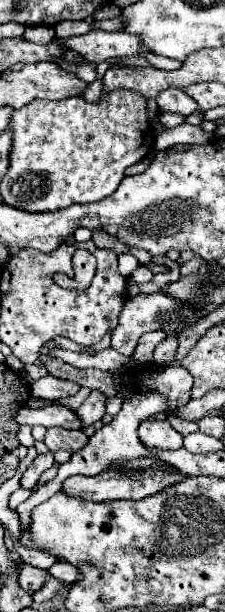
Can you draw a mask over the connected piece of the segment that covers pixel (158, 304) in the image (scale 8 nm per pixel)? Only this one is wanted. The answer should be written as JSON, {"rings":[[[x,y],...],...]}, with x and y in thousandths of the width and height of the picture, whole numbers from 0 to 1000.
{"rings":[[[680,479],[680,482],[600,482],[573,485],[547,498],[547,508],[529,515],[529,531],[493,547],[493,567],[556,583],[582,583],[600,574],[600,564],[636,544],[662,541],[733,541],[733,547],[787,547],[796,538],[867,531],[876,521],[893,521],[911,511],[893,508],[840,508],[840,502],[804,502],[778,489],[751,489],[733,479]]]}

